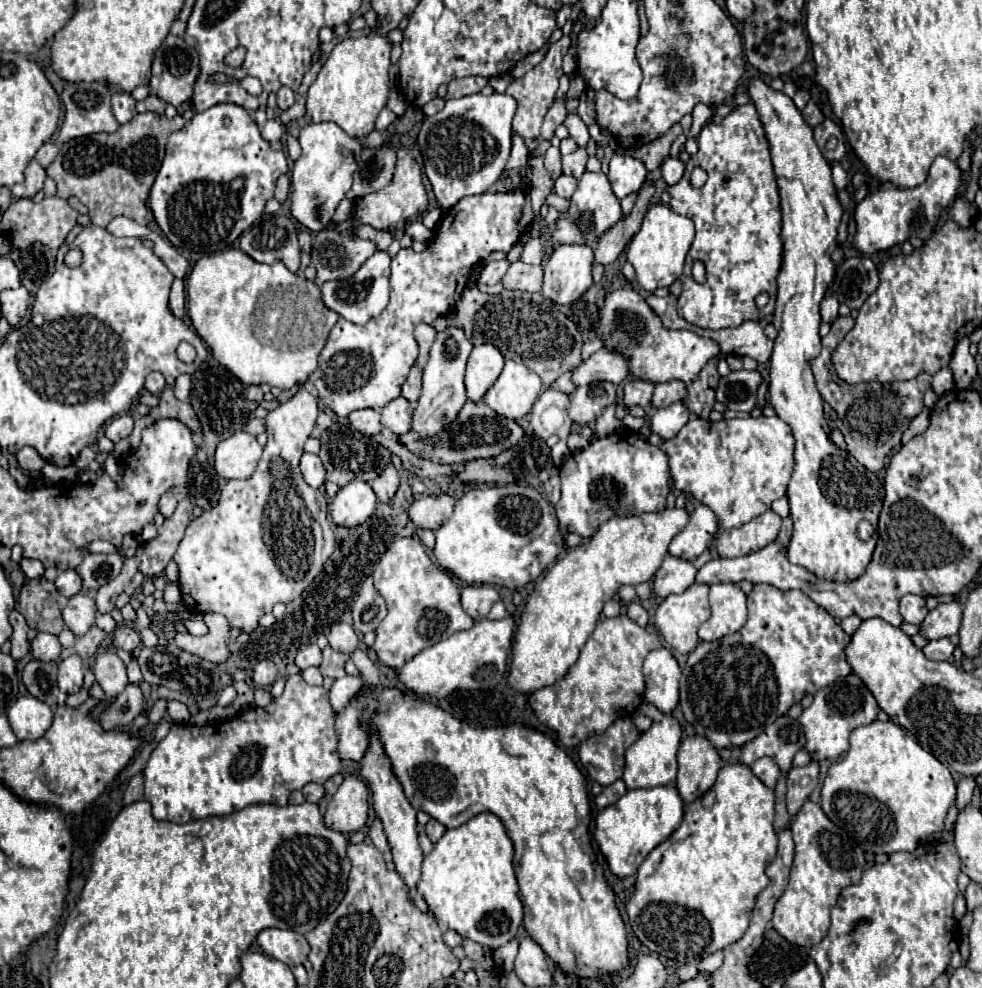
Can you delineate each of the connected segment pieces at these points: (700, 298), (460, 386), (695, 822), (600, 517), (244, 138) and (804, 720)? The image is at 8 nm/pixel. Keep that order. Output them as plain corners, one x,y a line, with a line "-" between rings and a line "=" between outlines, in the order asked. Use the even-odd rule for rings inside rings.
753,104
733,108
721,124
705,124
697,144
699,150
687,162
683,178
669,188
671,210
691,218
697,232
681,274
683,292
677,298
677,308
687,322
699,328
721,330
773,314
783,251
779,236
782,228
780,197
773,178
769,144
-
695,166
701,166
709,176
703,188
695,188
689,182
-
693,260
705,262
705,284
693,280
-
763,292
769,294
769,302
759,310
755,298
=
451,324
449,328
437,334
431,348
429,364
423,370
423,392
413,412
413,430
417,430
423,440
437,436
443,426
447,426
457,418
461,406
465,404
467,394
465,394
463,376
465,376
465,364
471,350
473,350
473,344
465,336
463,328
457,328
=
725,764
721,770
719,770
719,776
717,776
717,782
710,790
705,794
691,802
689,808
685,810
685,816
683,816
683,822
681,826
665,840
661,842
659,846
655,846
647,858
643,860
643,864
639,866
637,870
637,882
635,882
635,892
631,896
631,900
627,902
627,914
629,914
629,922
631,922
631,928
635,932
635,936
641,940
641,944
645,944
649,950
657,952
657,954
665,954
665,956
671,956
675,958
677,962
681,964
689,964
689,962
695,962
699,958
705,958
717,950
723,950
725,946
737,942
747,926
749,926
749,920
751,920
751,912
753,912
753,906
755,906
755,898
757,894
769,884
769,878
765,874
765,868
767,864
775,858
777,854
777,834
773,830
773,804
775,804
775,792
773,788
765,786
753,772
749,766
745,764
=
623,430
593,440
587,448
575,450
561,466
561,500
555,504
559,526
587,540
611,514
663,510
669,478
667,454
647,438
641,438
639,432
=
223,102
197,112
181,130
167,138
165,158
151,188
149,204
153,216
173,246
195,254
213,254
227,250
243,230
261,218
265,204
273,198
275,182
289,170
283,150
273,150
261,136
251,114
237,104
=
855,674
845,676
843,680
837,680
831,686
821,688
815,694
815,700
809,708
801,714
801,724
805,728
805,748
811,752
813,760
825,760
825,758
839,758
843,752
849,750
849,734
863,724
871,724
877,720
879,704
871,690
863,684
863,680

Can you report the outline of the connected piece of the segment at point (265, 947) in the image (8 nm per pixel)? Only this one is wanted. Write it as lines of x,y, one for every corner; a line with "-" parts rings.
265,928
257,936
259,948
289,966
303,964
309,956
309,944
303,934
297,934
293,930
279,930
279,928

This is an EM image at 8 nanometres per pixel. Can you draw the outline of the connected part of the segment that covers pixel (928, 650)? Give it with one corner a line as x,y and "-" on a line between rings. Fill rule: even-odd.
939,638
939,640
931,640
925,644
923,648
923,654
929,658
929,660
947,660
951,654
953,654
953,644
949,638

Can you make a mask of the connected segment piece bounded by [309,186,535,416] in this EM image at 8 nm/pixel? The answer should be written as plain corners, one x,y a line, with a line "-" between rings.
523,186
497,194
469,196
445,214
435,238
427,244
427,248
421,254
413,252
411,248
401,248
391,262
391,300
387,308
363,326
339,318
335,328
331,330
327,344
319,354
319,366
309,376
309,382
315,384
319,400
337,416
349,416
353,410
361,408
381,410
387,402
401,396
401,386
417,358
417,340
413,338
415,326
421,322
431,324
437,316
449,314
453,306
459,302
471,270
493,250
511,250
533,222
533,216
535,214
531,208
531,200
527,188

